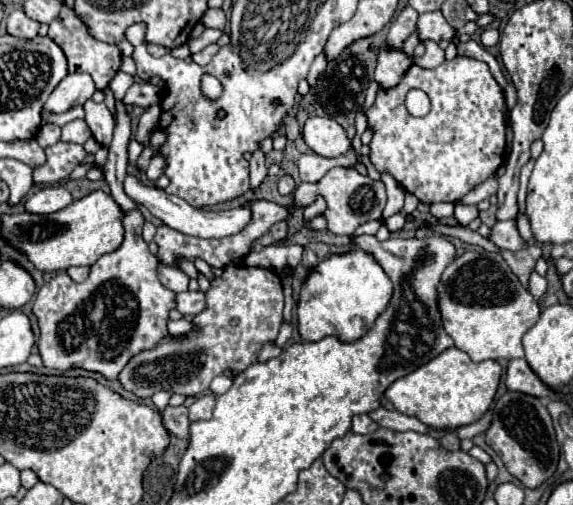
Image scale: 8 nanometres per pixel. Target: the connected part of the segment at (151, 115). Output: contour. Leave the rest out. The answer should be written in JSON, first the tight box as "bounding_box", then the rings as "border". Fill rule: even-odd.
{"bounding_box":[134,102,160,148],"border":[[[158,102],[154,106],[150,106],[148,110],[144,110],[144,114],[140,116],[140,122],[138,122],[138,128],[136,128],[136,134],[134,138],[144,144],[144,148],[150,144],[150,136],[154,134],[154,126],[158,122],[158,116],[160,116],[160,106]]]}

